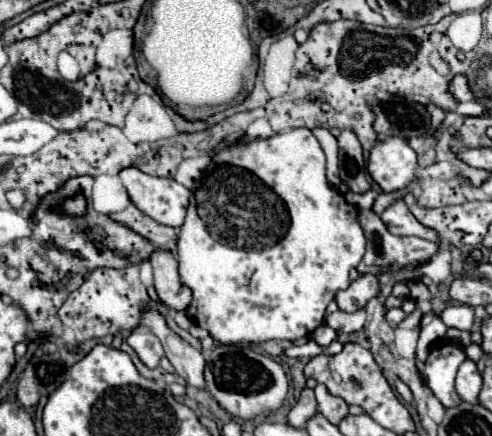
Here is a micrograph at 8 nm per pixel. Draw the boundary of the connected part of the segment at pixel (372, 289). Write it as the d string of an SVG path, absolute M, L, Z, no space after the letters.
M359 275L345 291L337 291L335 303L339 305L341 311L353 313L359 311L367 305L369 299L379 295L379 283L375 275Z

